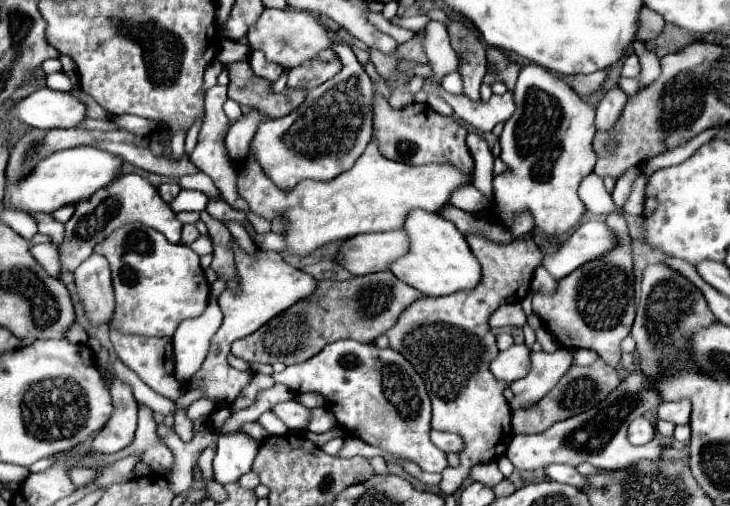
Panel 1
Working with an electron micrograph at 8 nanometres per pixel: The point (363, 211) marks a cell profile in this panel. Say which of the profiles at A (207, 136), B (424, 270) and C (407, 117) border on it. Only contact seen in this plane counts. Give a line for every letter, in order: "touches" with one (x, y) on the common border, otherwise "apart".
A: touches (238, 193)
B: touches (417, 208)
C: touches (417, 165)

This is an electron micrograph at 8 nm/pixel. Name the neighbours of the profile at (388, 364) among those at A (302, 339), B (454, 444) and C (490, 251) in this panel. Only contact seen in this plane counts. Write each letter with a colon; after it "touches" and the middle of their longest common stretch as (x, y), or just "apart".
A: touches (326, 345)
B: touches (435, 444)
C: touches (421, 379)

